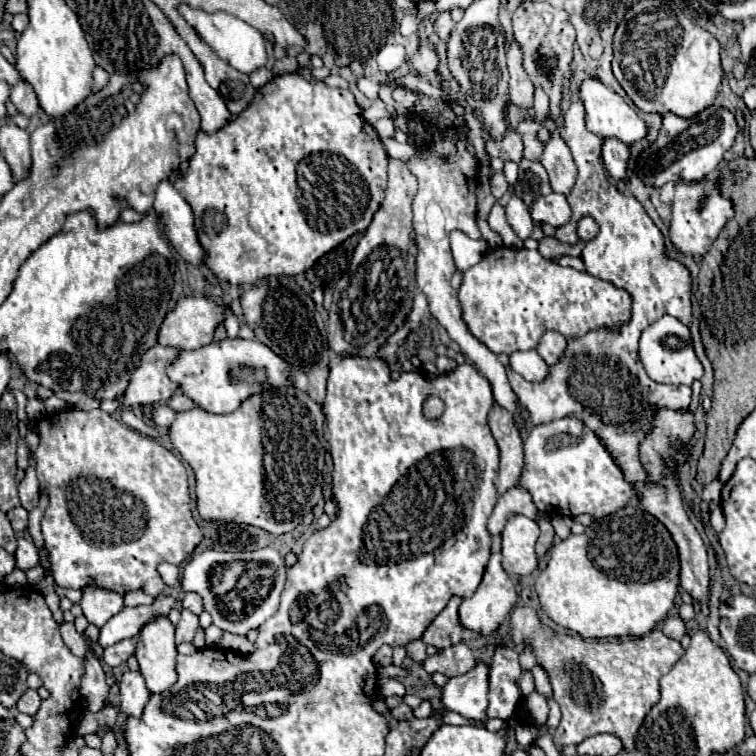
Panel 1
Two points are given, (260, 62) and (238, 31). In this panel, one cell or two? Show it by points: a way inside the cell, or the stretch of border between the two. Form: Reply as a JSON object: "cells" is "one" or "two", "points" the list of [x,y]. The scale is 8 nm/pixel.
{"cells":"one","points":[[251,61]]}

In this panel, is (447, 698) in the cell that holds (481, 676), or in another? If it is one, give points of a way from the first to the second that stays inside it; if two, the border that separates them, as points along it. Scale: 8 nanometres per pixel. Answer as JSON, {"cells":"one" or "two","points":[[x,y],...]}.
{"cells":"one","points":[[459,701]]}

